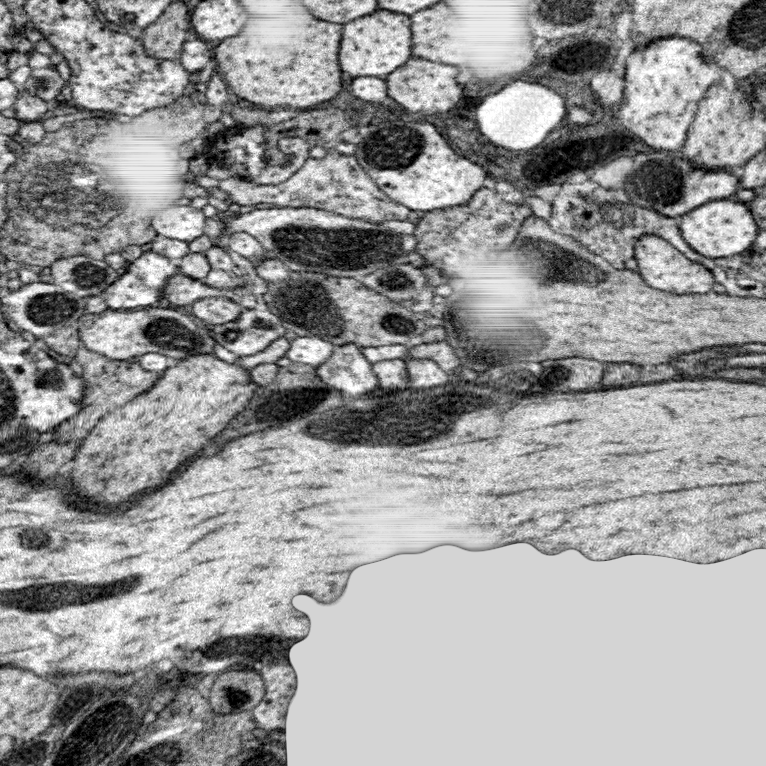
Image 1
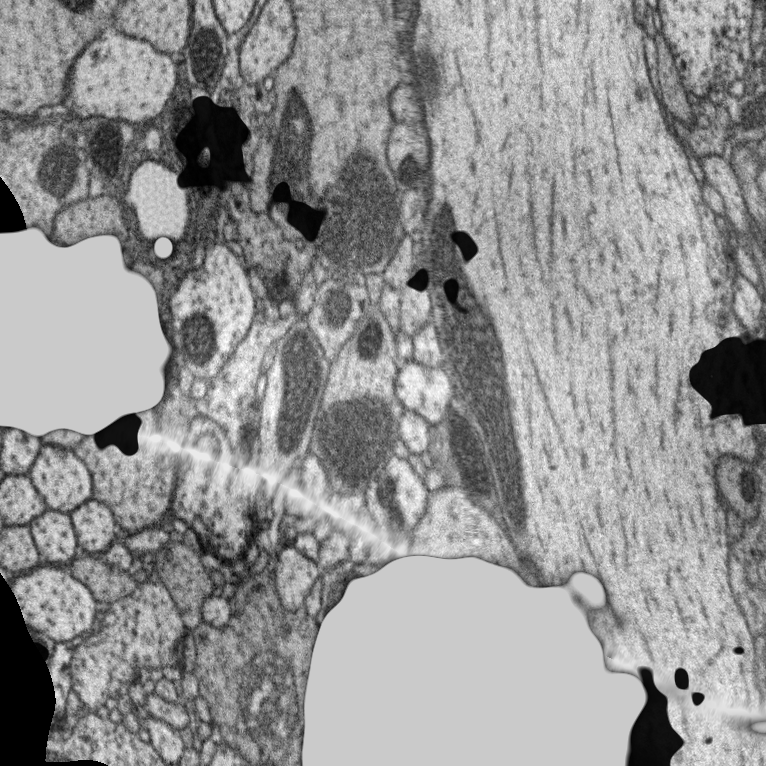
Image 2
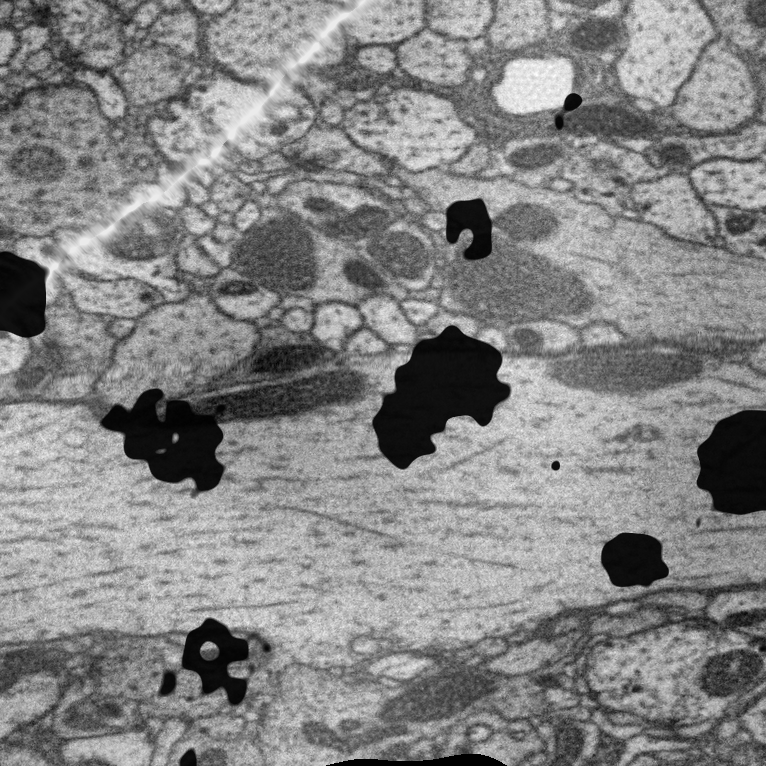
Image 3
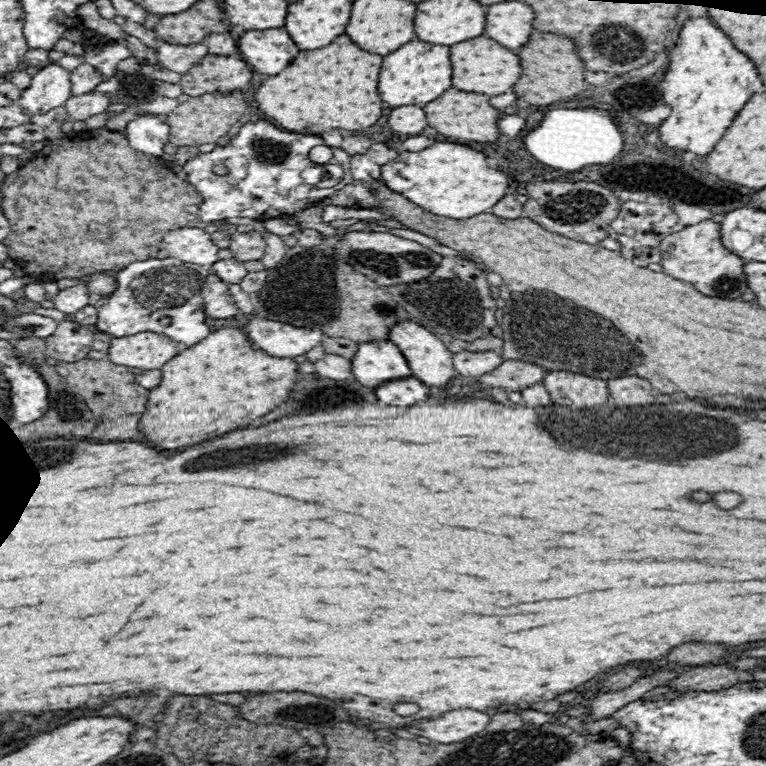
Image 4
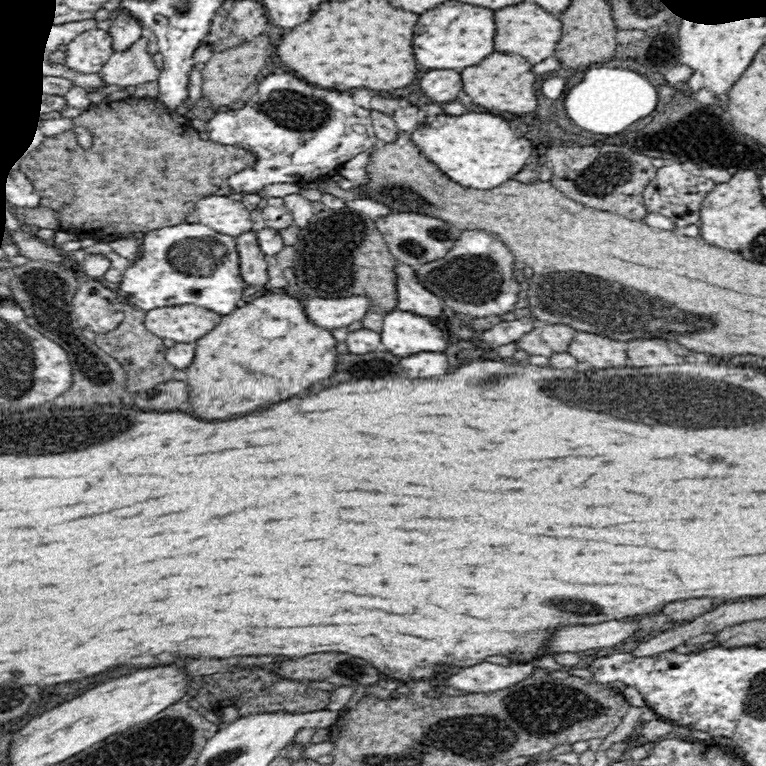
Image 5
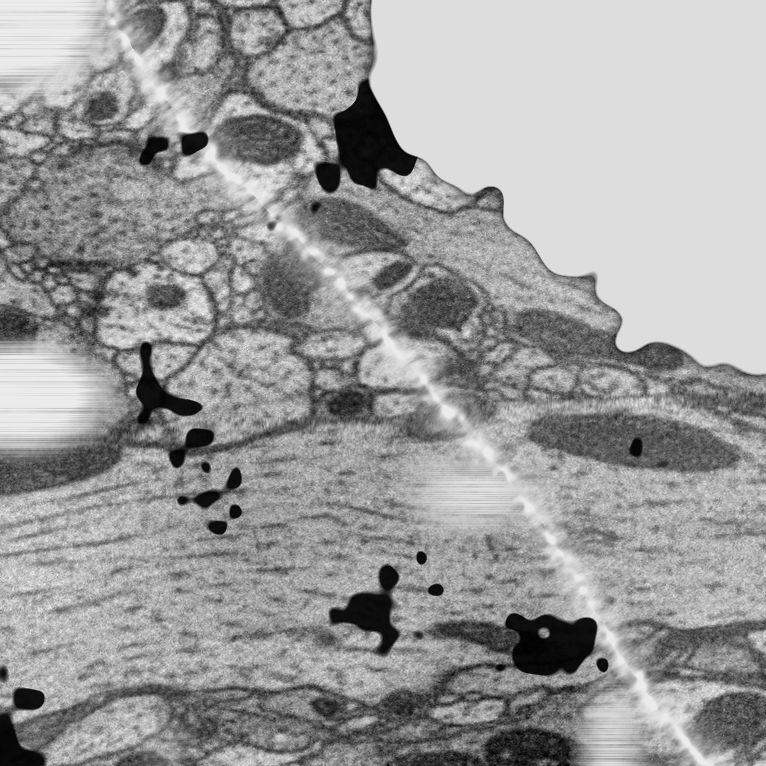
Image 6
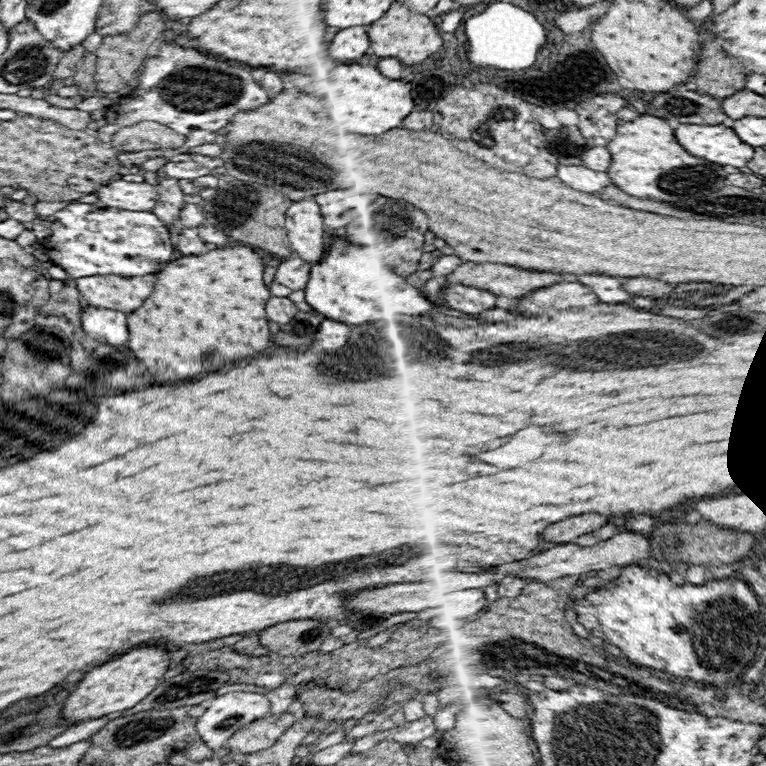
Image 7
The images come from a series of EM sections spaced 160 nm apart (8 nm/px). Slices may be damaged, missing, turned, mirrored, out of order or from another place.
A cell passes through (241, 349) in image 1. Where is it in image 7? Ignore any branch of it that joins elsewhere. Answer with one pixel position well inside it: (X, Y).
(296, 273)

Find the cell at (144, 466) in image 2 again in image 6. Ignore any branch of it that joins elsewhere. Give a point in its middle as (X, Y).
(326, 72)

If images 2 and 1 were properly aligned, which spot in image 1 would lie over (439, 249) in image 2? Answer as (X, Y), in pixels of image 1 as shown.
(471, 395)

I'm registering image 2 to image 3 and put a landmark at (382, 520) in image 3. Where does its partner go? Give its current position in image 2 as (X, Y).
(598, 314)

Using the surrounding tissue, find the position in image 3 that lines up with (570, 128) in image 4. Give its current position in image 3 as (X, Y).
(539, 70)

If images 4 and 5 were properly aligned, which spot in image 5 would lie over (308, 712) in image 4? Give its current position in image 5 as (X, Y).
(327, 673)

